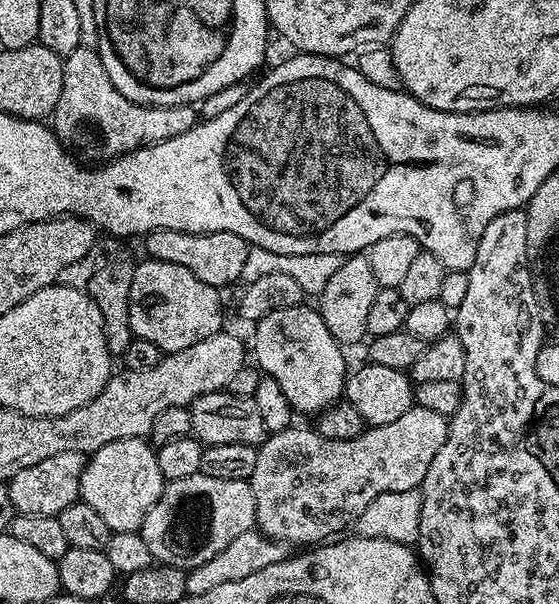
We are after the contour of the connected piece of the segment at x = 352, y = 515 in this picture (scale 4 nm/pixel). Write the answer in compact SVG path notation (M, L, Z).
M413 405L403 416L397 417L397 421L389 421L389 425L380 427L367 427L349 441L333 441L329 437L321 437L310 426L292 425L283 431L268 434L258 444L257 469L253 469L249 480L253 497L257 501L255 527L261 534L288 545L319 545L338 536L343 533L338 531L343 531L346 527L348 530L357 521L357 517L365 513L365 508L377 501L377 497L381 497L381 493L405 493L422 488L425 473L429 473L433 457L437 457L437 449L445 445L448 422L446 415Z

